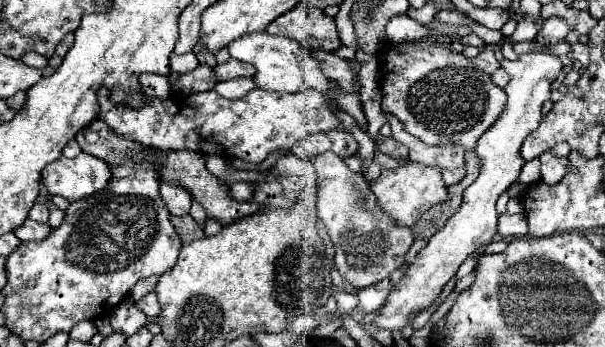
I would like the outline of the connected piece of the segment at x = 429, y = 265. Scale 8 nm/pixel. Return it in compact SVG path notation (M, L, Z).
M550 16L544 20L542 28L538 30L538 34L534 38L534 42L538 44L536 52L522 54L516 62L510 62L510 60L500 62L500 66L510 76L510 82L504 88L508 100L506 100L506 108L504 108L498 124L490 126L480 136L478 144L476 144L476 154L482 160L480 174L464 190L464 198L462 198L458 212L448 218L446 226L430 238L430 242L418 252L416 260L408 266L406 276L394 288L394 292L390 294L390 300L380 308L380 314L376 316L372 326L382 328L382 330L402 330L404 326L410 326L412 316L430 306L430 302L442 292L442 288L448 284L448 280L452 280L458 266L470 254L484 250L484 246L488 246L494 240L496 222L498 222L496 200L504 190L510 188L512 182L518 180L520 168L524 166L524 160L520 156L520 146L522 146L524 138L534 128L538 128L538 124L542 120L542 104L546 100L550 100L552 82L560 76L560 72L564 68L564 64L558 60L558 56L554 56L550 52L550 48L564 42L570 30L572 28L566 24L564 18Z

